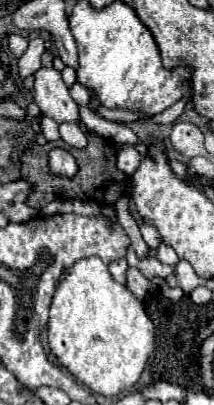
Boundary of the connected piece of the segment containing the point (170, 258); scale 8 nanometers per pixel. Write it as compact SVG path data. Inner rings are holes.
M160 244L158 246L158 250L156 250L156 258L162 262L162 264L168 264L168 266L174 266L174 264L178 264L180 262L180 258L176 256L176 252L174 252L174 248L172 246L168 246L168 244Z

